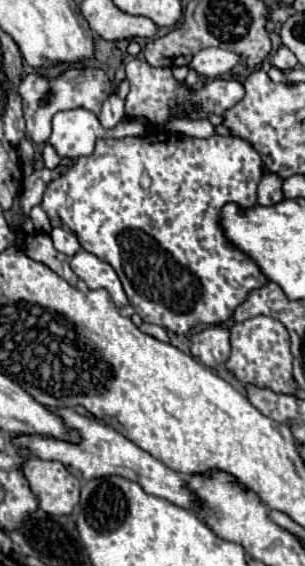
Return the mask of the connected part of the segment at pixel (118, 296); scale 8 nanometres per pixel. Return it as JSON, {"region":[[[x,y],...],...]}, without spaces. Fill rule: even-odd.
{"region":[[[80,250],[74,254],[70,266],[76,272],[76,276],[88,284],[90,290],[100,290],[100,288],[108,290],[108,294],[112,296],[112,300],[118,308],[128,304],[120,278],[116,276],[114,268],[108,262],[96,258],[94,254],[90,254],[86,250]]]}

